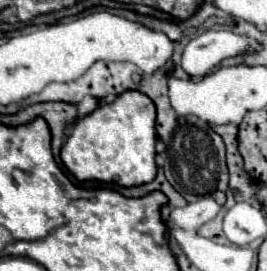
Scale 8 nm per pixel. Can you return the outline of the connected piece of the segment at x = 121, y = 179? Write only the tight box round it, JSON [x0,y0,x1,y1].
[60,91,156,187]

